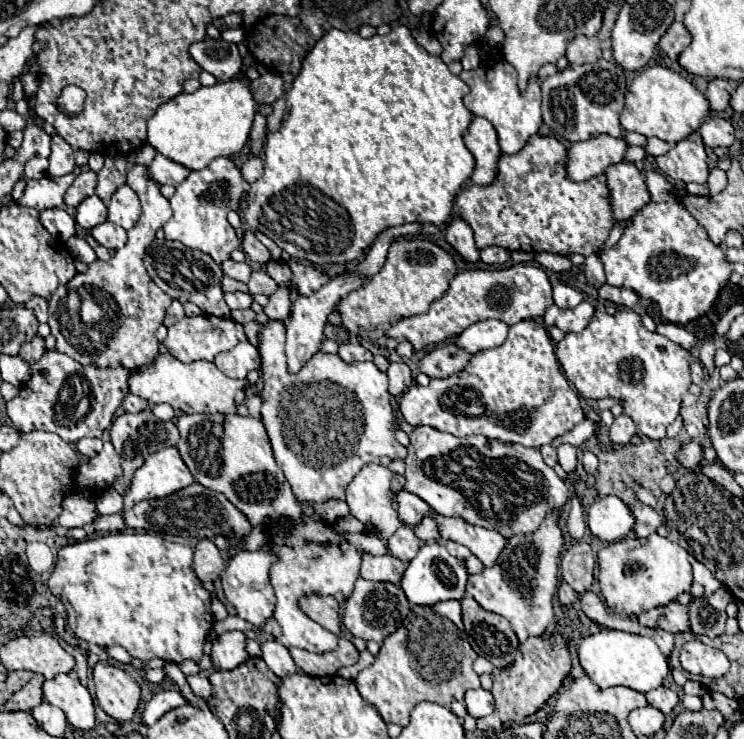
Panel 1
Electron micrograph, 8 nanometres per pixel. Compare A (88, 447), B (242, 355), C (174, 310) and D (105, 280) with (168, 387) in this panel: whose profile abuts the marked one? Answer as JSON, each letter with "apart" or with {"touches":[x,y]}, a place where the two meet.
{"A":"apart","B":{"touches":[225,374]},"C":"apart","D":{"touches":[154,358]}}

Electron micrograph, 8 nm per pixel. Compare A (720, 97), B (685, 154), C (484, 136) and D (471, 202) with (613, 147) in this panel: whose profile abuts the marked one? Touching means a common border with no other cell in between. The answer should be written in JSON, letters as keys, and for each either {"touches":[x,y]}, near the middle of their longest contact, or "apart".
{"A":"apart","B":"apart","C":"apart","D":{"touches":[567,170]}}

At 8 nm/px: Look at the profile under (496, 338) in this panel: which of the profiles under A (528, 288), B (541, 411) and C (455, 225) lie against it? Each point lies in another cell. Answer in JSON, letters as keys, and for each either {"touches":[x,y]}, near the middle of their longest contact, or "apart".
{"A":{"touches":[480,321]},"B":{"touches":[494,347]},"C":"apart"}

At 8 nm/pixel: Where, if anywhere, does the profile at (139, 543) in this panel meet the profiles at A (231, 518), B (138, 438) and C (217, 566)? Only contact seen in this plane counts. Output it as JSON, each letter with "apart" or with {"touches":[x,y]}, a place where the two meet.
{"A":{"touches":[152,531]},"B":"apart","C":{"touches":[193,568]}}

